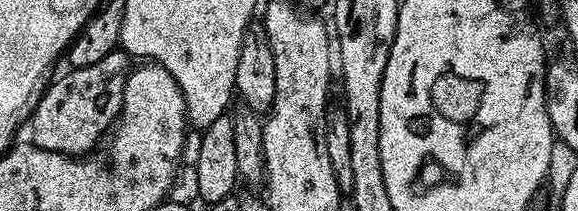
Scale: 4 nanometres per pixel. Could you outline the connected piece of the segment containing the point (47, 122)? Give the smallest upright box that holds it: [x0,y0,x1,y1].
[32,48,130,156]

